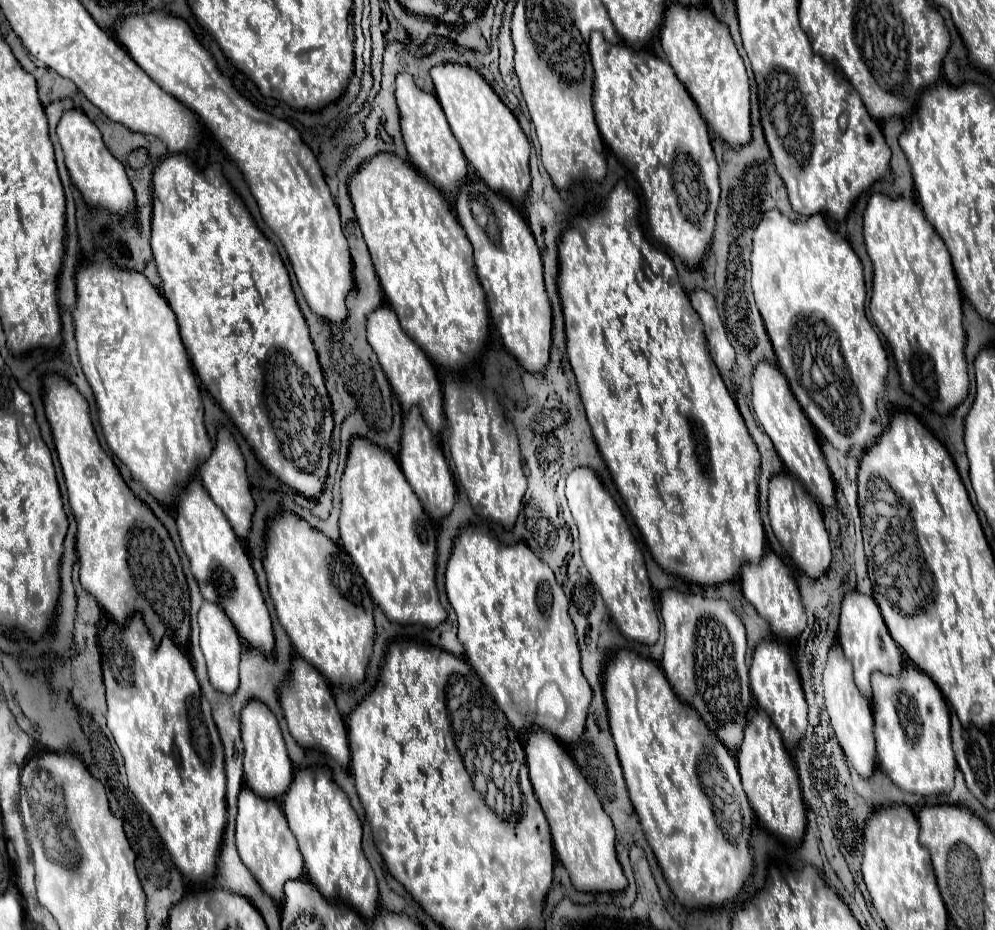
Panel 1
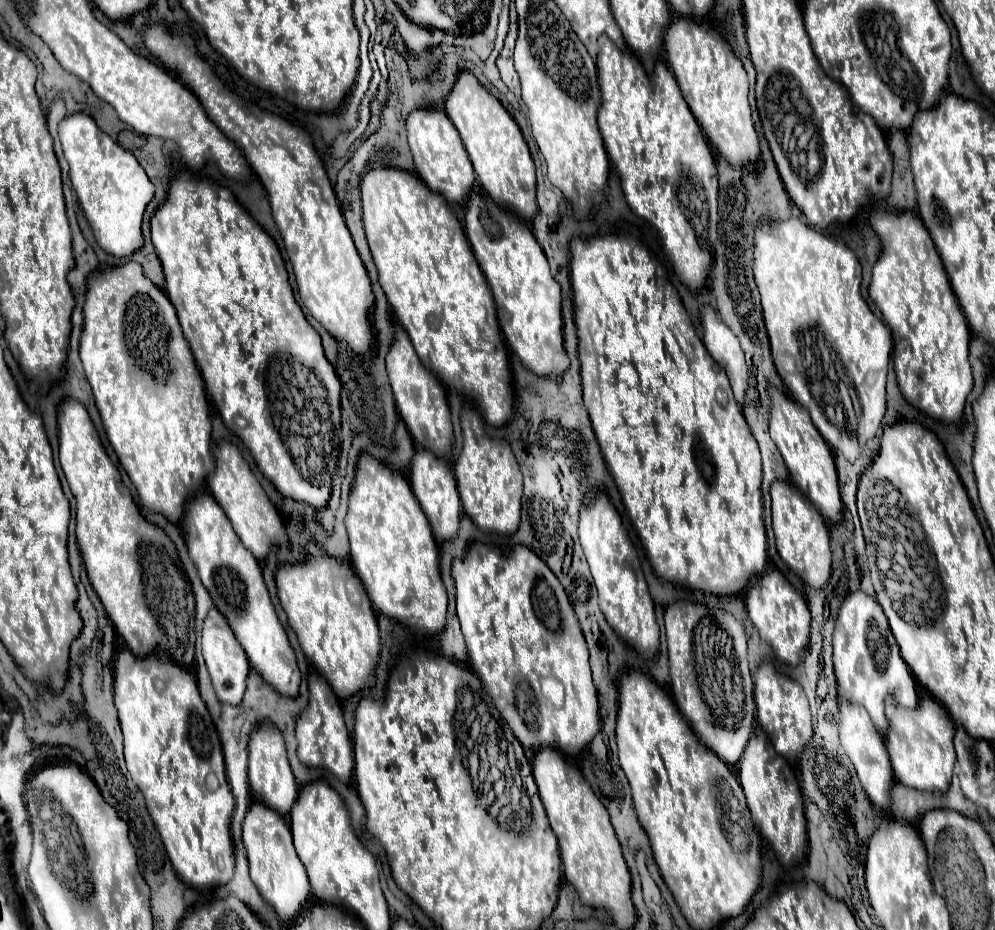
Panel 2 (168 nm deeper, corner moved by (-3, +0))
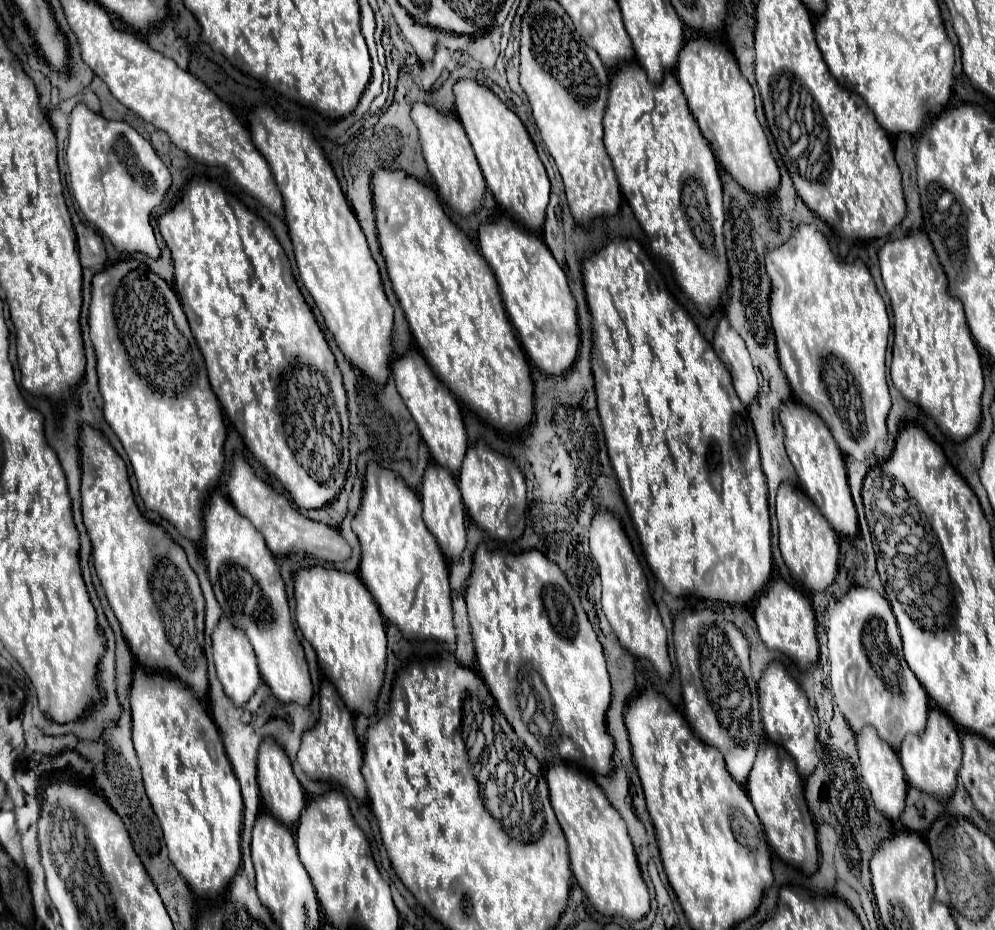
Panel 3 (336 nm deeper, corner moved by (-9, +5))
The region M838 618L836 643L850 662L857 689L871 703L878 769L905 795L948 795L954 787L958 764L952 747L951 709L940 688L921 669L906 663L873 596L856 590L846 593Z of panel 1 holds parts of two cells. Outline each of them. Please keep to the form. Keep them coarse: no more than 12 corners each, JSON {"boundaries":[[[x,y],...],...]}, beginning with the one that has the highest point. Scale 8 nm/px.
{"boundaries":[[[873,596],[840,604],[836,643],[872,704],[874,672],[899,676],[905,655]],[[905,663],[870,677],[876,764],[905,795],[953,789],[951,709]]]}

